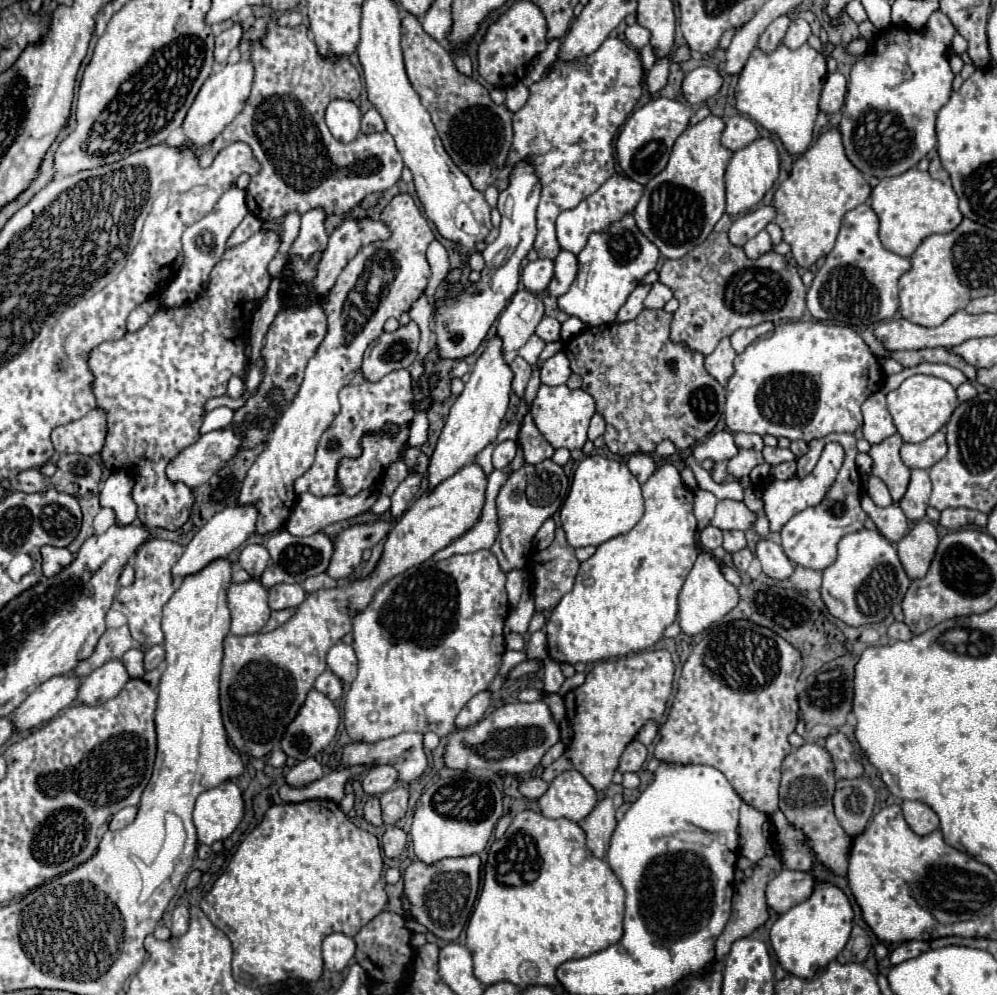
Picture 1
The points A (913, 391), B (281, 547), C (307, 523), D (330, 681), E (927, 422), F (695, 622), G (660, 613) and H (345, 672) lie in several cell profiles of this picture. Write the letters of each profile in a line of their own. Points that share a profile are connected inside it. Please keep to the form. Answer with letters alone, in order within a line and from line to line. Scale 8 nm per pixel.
A E
B
C
D
F
G
H

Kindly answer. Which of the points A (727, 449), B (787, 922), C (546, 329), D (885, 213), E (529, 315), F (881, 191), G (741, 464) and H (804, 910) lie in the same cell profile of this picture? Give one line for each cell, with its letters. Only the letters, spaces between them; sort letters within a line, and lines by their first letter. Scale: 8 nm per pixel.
A
B H
C
D F
E
G

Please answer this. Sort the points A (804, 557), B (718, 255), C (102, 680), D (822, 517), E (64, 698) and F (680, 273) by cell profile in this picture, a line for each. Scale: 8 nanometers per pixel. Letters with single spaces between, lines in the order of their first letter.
A D
B F
C
E

